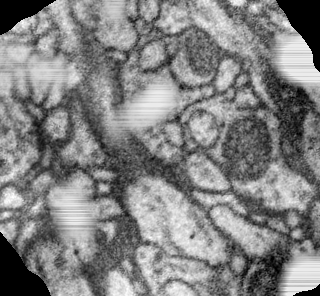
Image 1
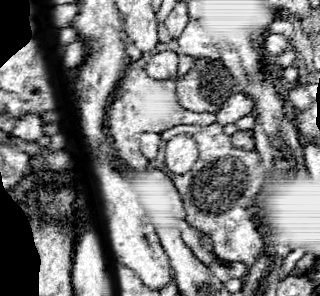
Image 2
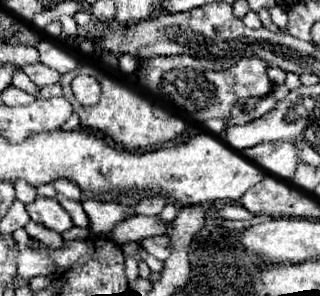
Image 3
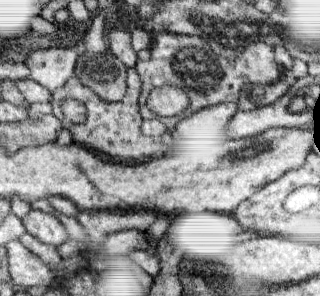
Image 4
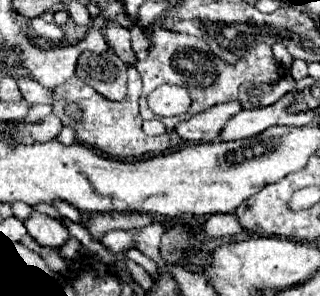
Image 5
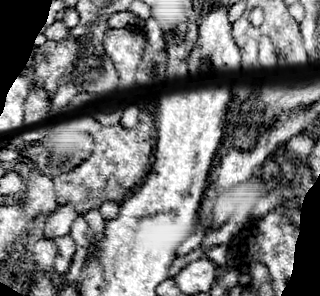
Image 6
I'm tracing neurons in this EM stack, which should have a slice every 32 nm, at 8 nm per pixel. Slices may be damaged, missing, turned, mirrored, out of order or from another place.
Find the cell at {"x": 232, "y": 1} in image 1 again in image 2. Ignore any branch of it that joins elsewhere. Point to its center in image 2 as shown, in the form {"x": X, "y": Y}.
{"x": 275, "y": 44}

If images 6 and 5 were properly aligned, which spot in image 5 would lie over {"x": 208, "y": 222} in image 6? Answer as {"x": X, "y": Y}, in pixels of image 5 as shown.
{"x": 97, "y": 227}

